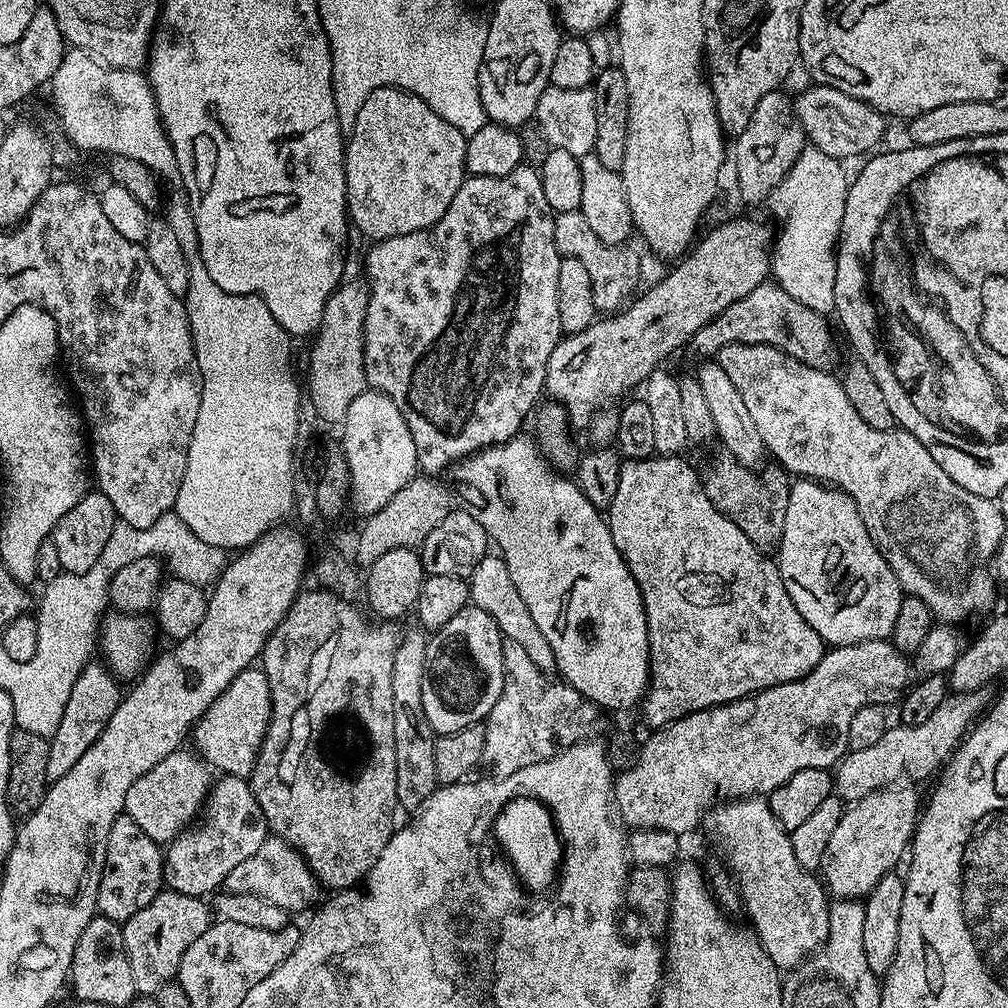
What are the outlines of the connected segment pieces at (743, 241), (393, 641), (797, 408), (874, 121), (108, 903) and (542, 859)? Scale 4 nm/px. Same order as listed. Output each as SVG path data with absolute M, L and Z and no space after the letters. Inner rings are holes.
M728 220L725 224L718 225L702 240L683 257L685 260L677 268L670 269L649 292L642 293L640 297L637 295L631 301L632 305L629 303L617 314L608 314L593 320L586 330L565 335L554 346L554 354L550 354L546 370L546 392L562 405L573 429L587 429L591 425L592 417L597 415L599 408L596 407L599 404L630 391L635 384L643 385L653 370L661 367L664 361L660 360L666 359L671 352L678 351L683 344L687 345L692 335L702 330L702 326L706 326L714 318L718 318L718 314L722 314L726 306L738 302L738 298L746 298L746 294L750 294L754 286L769 279L774 232L766 225L759 224L756 220Z
M332 590L319 592L301 591L292 604L292 609L284 616L283 622L276 627L270 637L264 644L262 653L262 667L268 676L269 684L277 689L285 688L288 692L277 691L274 696L274 716L277 721L288 720L292 734L292 796L290 792L272 792L272 783L266 779L266 772L260 769L260 766L253 767L250 773L250 783L252 790L259 793L262 789L266 794L258 794L260 805L264 811L264 817L268 823L269 829L277 837L283 837L293 848L299 851L300 855L308 862L308 867L313 876L321 885L324 884L331 890L343 890L346 888L355 888L367 877L368 872L378 862L382 850L386 850L386 842L390 842L394 831L392 824L392 815L398 812L396 802L396 763L394 762L394 686L392 678L386 678L386 666L394 666L394 654L398 643L398 632L396 632L391 623L373 622L367 615L363 616L361 610L355 603L351 603L343 595L337 594Z
M727 344L718 353L718 363L730 374L730 382L738 386L738 394L742 394L742 402L746 402L746 410L750 410L750 418L754 418L754 426L762 434L767 451L773 452L793 472L793 477L831 482L842 486L852 497L907 595L922 598L937 621L953 626L959 625L959 620L966 619L971 612L988 612L995 606L998 580L990 565L1006 531L1006 518L995 499L970 494L970 490L958 486L934 462L928 447L908 432L887 432L866 426L850 398L846 398L843 383L837 377L835 380L831 371L806 366L765 344Z
M813 83L811 87L794 100L796 119L800 121L807 143L841 162L847 161L847 156L863 157L871 153L871 148L884 136L885 113L828 84Z
M121 814L114 826L110 826L110 842L106 846L106 862L96 899L99 915L123 922L138 914L138 910L150 906L152 899L162 891L164 858L161 845L152 841L150 834L146 834L134 818Z
M519 796L511 800L504 809L496 815L494 825L494 840L500 843L505 852L507 863L512 865L521 885L532 892L544 892L557 883L558 873L562 867L562 841L558 825L552 819L548 807L531 796Z

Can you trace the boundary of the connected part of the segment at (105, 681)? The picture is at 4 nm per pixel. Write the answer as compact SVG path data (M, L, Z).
M89 662L84 665L84 671L71 691L62 722L58 722L58 730L49 739L50 759L47 761L46 771L49 781L70 774L71 768L78 766L78 758L82 758L82 754L86 754L86 750L94 746L102 730L106 730L106 722L110 722L110 714L118 710L122 699L121 681L112 675L107 663L99 663Z

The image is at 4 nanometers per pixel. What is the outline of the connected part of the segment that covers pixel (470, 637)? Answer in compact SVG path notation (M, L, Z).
M474 606L450 618L442 630L431 633L420 708L433 732L445 736L488 719L504 685L505 639L494 618L490 618L486 610L478 610Z

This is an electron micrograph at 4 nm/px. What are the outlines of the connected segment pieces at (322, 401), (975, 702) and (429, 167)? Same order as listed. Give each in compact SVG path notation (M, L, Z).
M360 279L348 280L337 287L332 296L326 302L324 313L320 319L320 326L311 337L312 349L308 352L308 390L306 386L306 396L310 401L311 407L323 418L324 421L336 422L343 421L346 410L350 410L350 402L358 398L366 390L364 379L364 315L368 305L368 287Z
M982 687L973 692L949 694L944 697L942 706L938 706L938 710L934 710L934 714L926 718L926 722L897 723L889 727L888 732L882 734L882 738L874 746L849 751L834 772L835 795L844 802L855 802L877 788L896 786L904 781L912 781L910 779L920 780L932 775L935 777L945 761L960 747L969 729L983 717L990 704L988 691L987 687Z
M393 87L374 90L374 94L370 94L370 98L366 98L366 102L362 102L362 110L358 110L358 116L354 119L352 130L347 133L344 146L344 177L348 191L348 219L351 227L355 231L357 228L362 235L369 236L369 241L375 242L391 236L414 234L418 230L434 226L434 222L438 222L438 218L442 218L442 214L446 214L454 194L458 194L458 190L464 185L466 179L464 159L466 158L467 145L464 133L459 132L454 126L450 126L450 122L446 122L446 118L434 114L434 110L430 110L430 106L414 93L407 92L405 88Z

